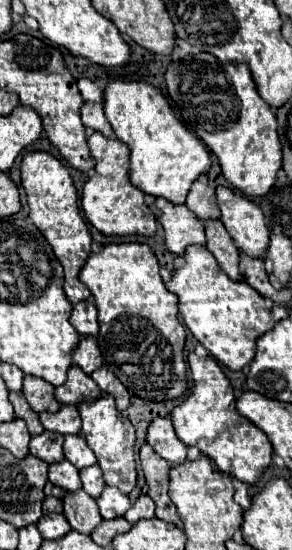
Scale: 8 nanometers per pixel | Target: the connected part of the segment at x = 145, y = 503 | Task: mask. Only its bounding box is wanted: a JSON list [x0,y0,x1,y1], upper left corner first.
[125,496,155,524]

